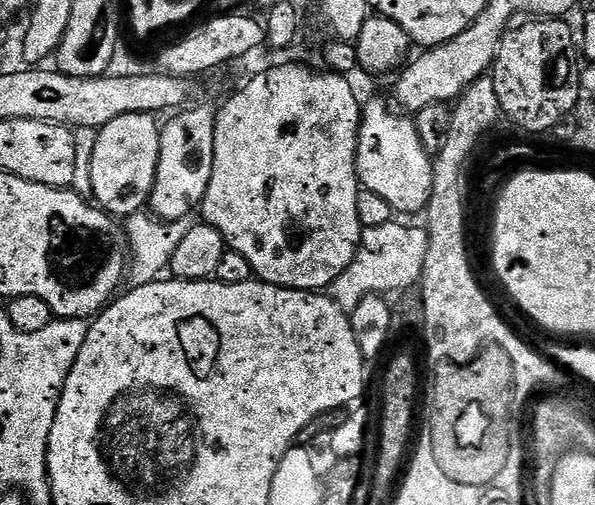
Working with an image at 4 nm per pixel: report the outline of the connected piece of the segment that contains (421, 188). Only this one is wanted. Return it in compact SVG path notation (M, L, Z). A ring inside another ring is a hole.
M380 99L363 104L356 150L356 173L361 188L378 193L378 197L383 197L391 205L393 212L416 215L420 211L421 214L432 196L433 156L418 137L415 118L396 111L391 111Z

